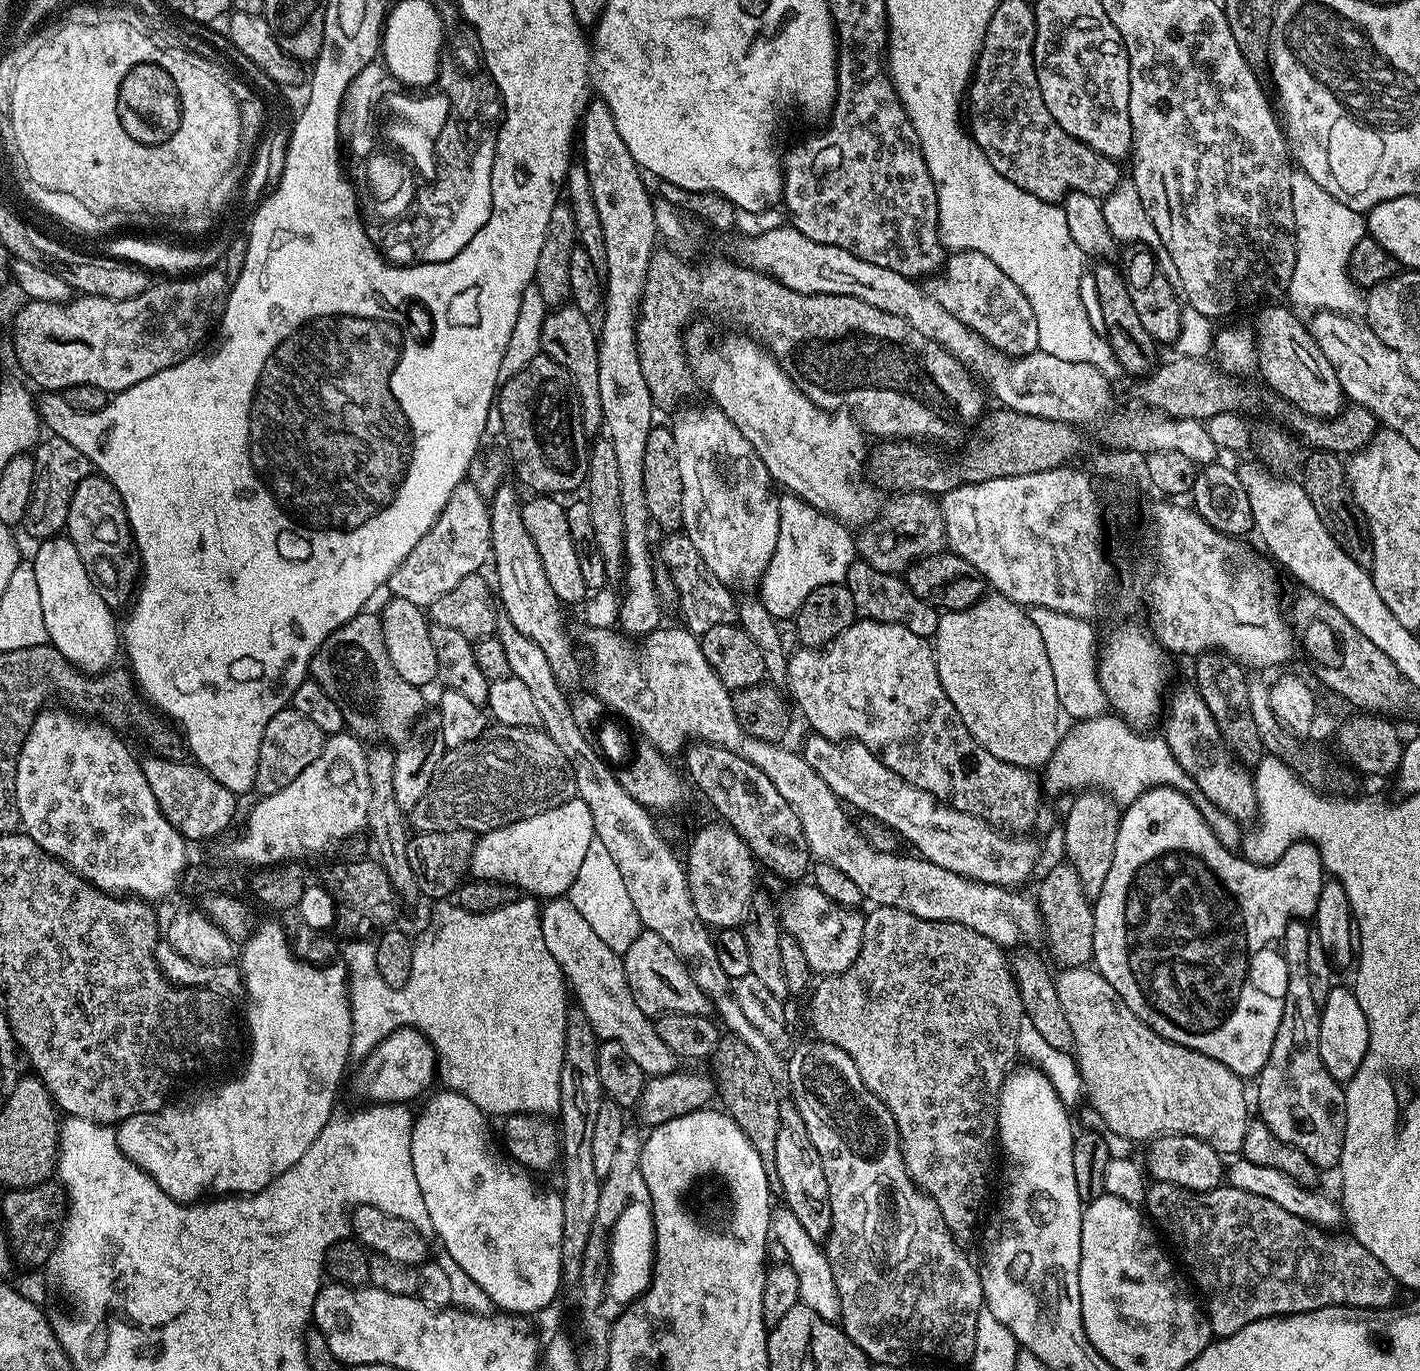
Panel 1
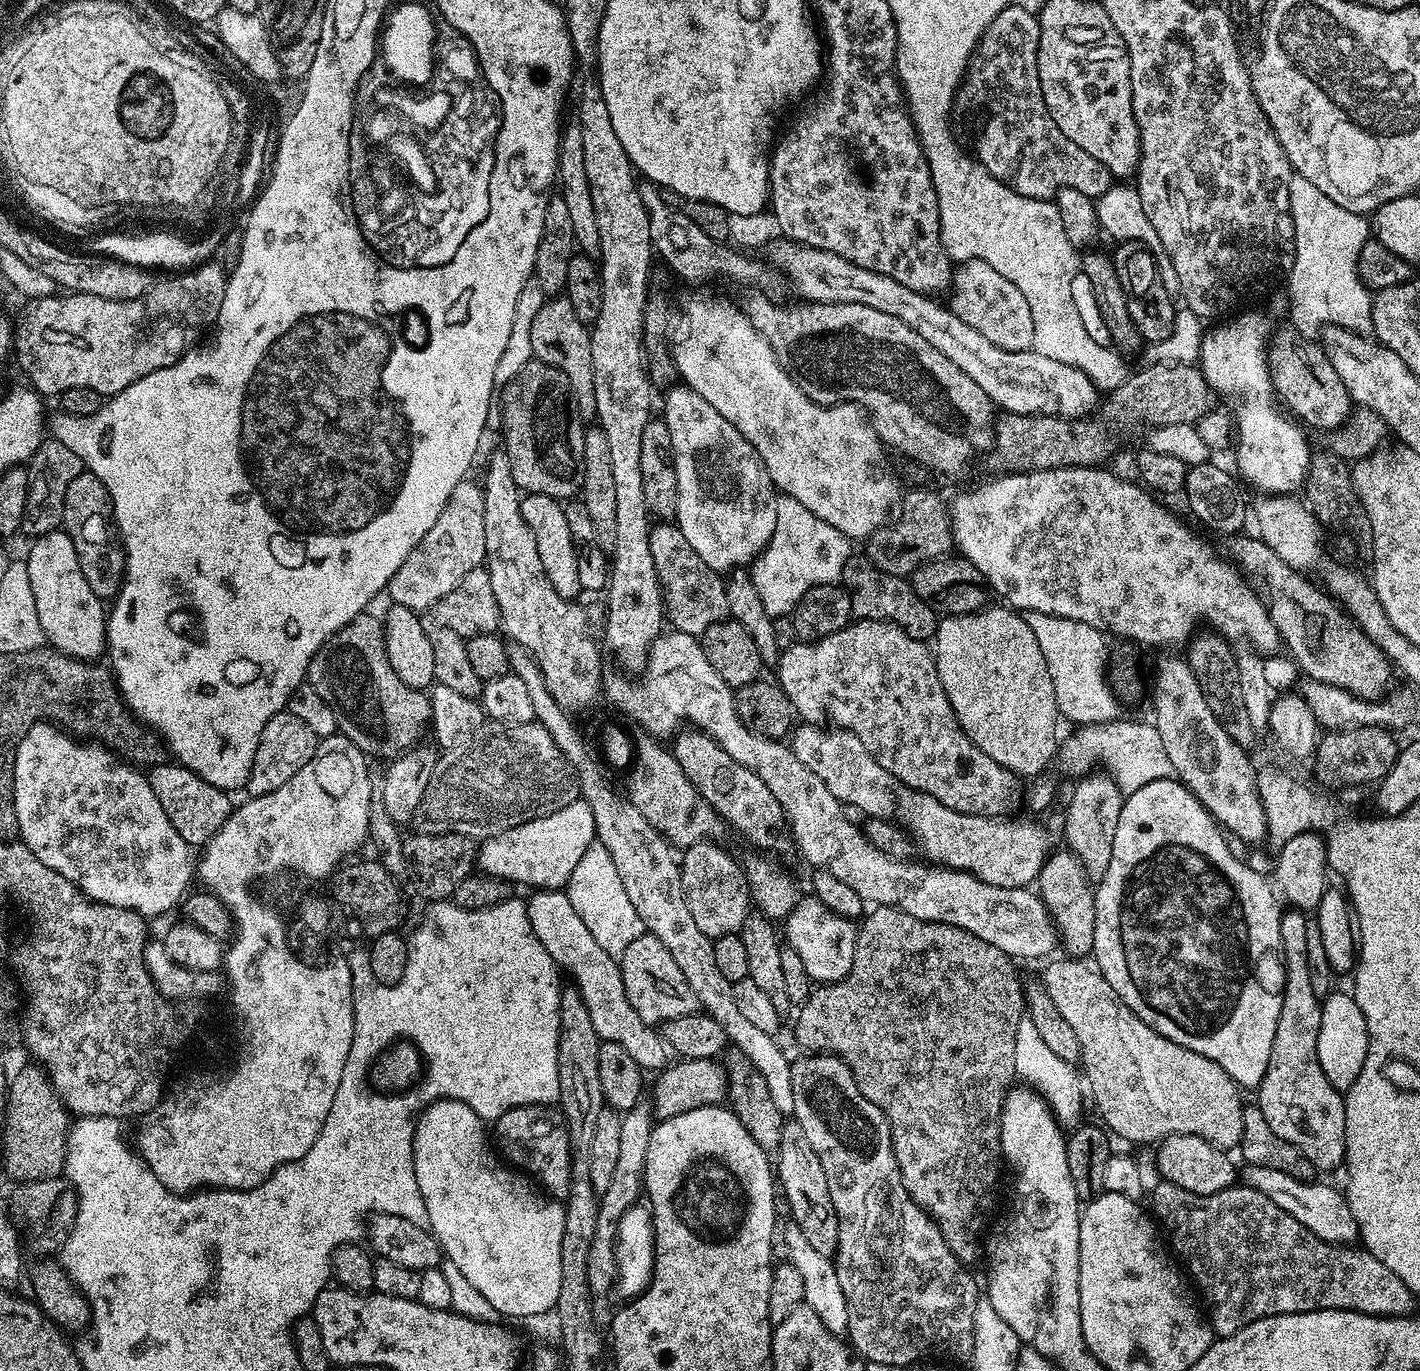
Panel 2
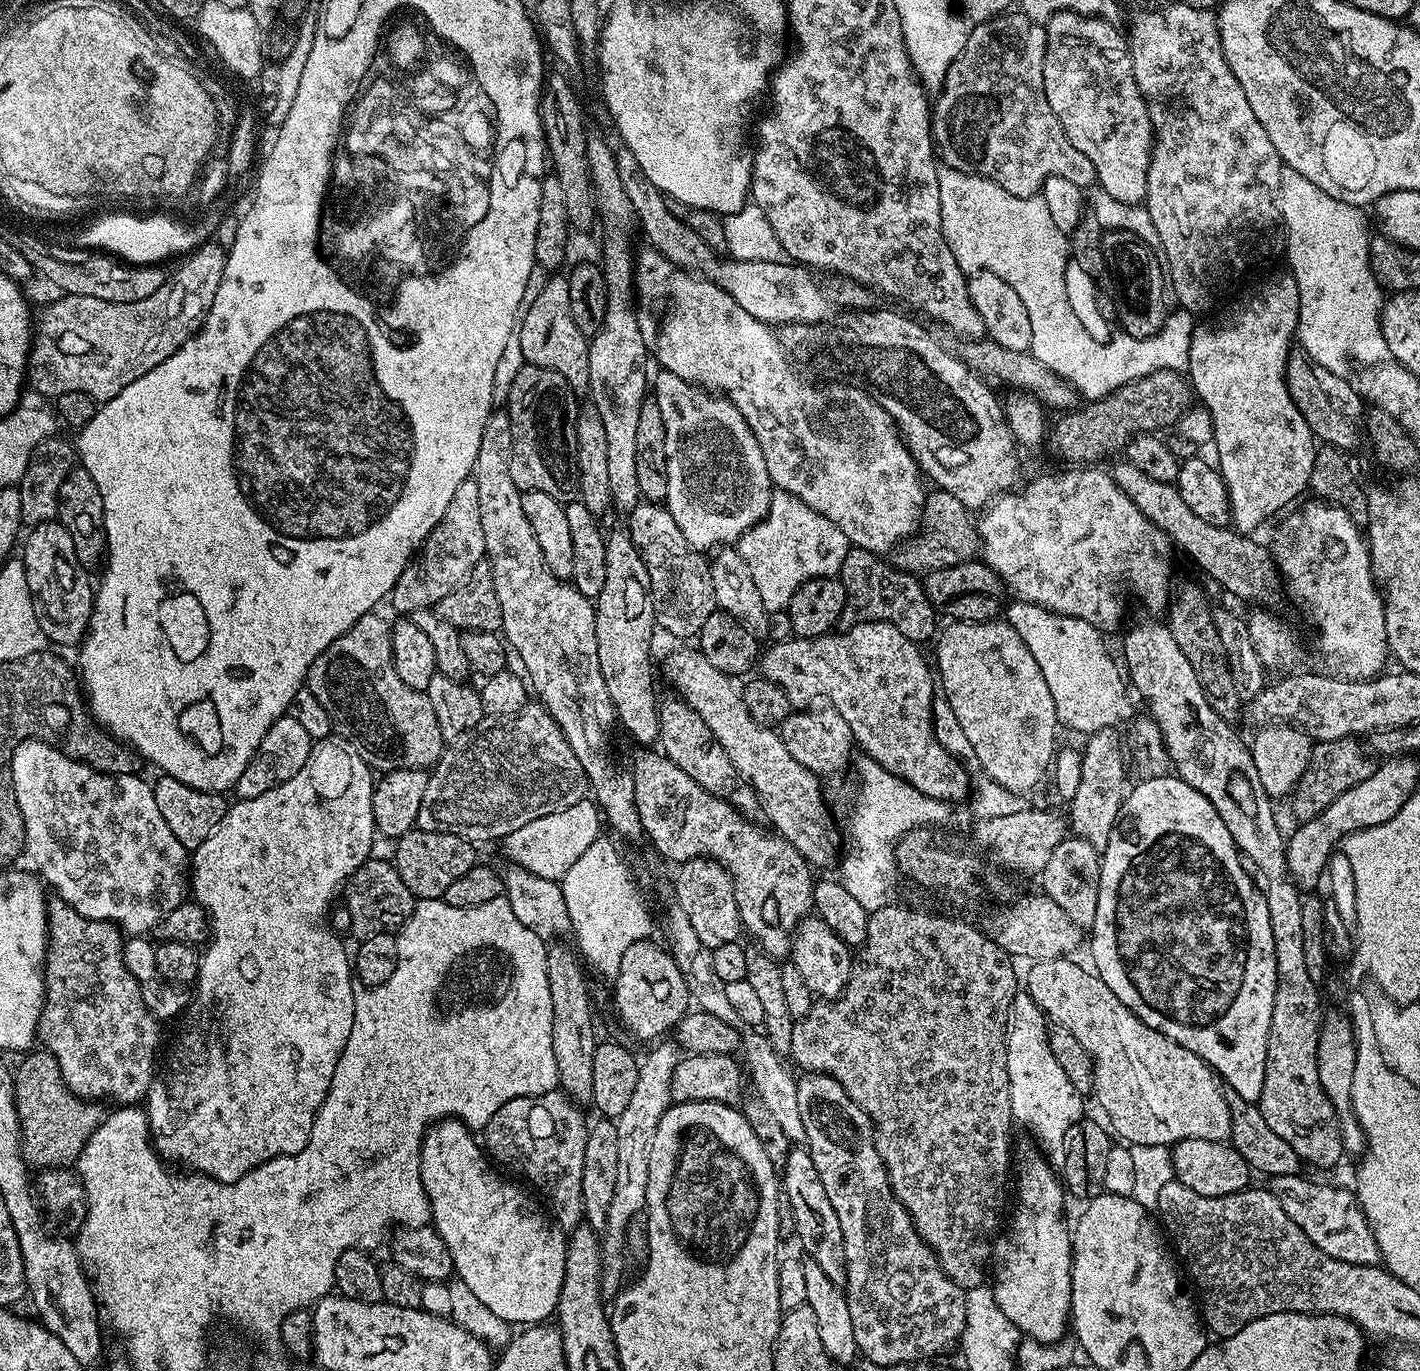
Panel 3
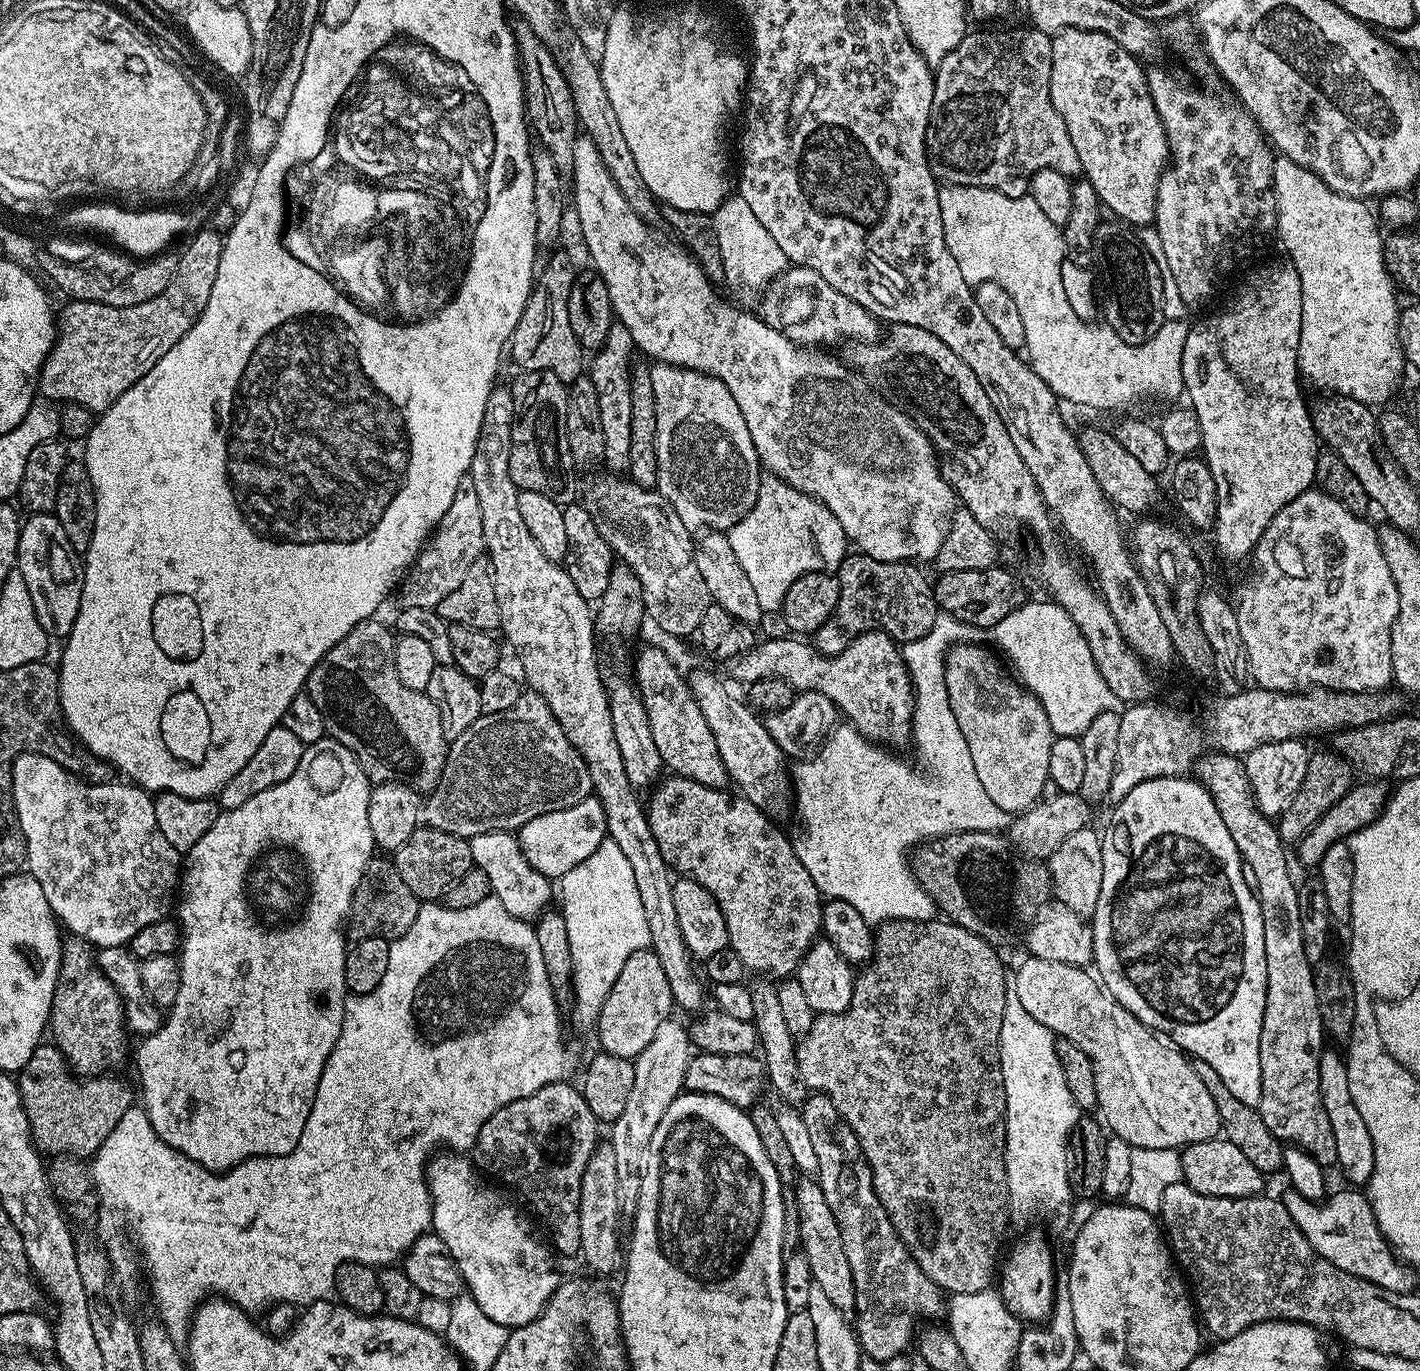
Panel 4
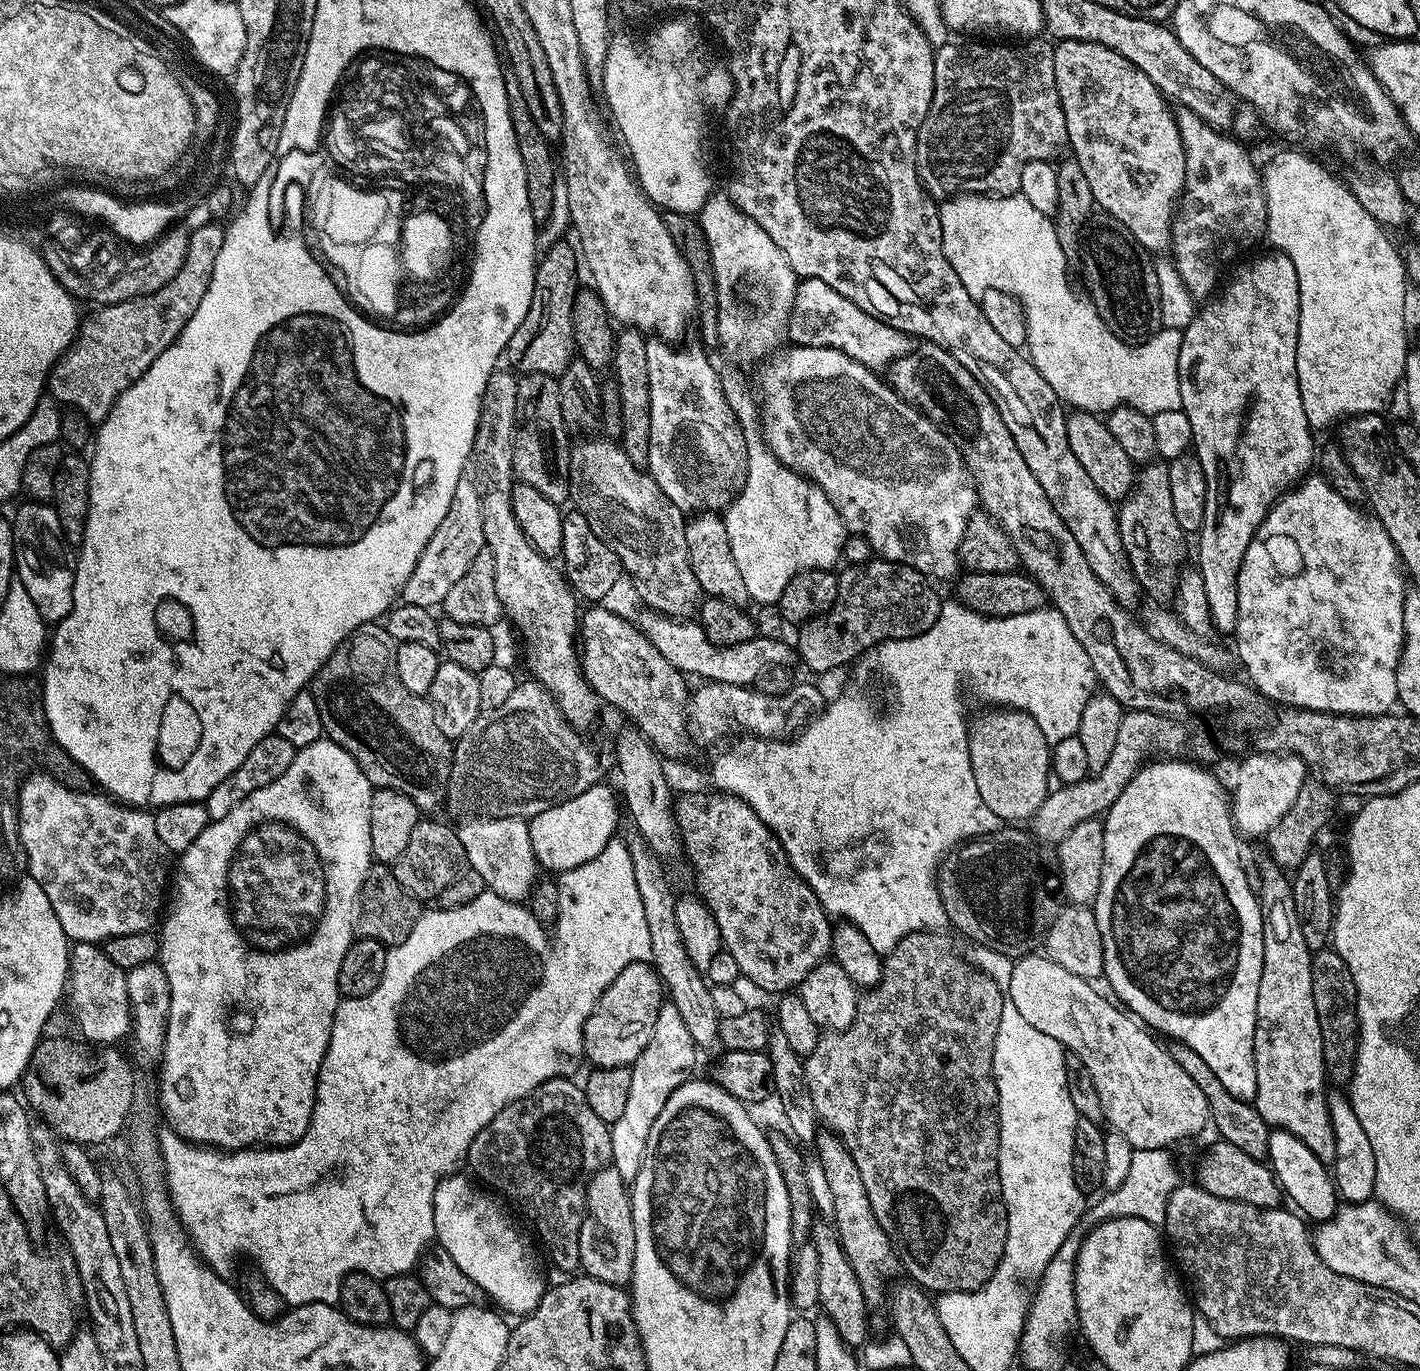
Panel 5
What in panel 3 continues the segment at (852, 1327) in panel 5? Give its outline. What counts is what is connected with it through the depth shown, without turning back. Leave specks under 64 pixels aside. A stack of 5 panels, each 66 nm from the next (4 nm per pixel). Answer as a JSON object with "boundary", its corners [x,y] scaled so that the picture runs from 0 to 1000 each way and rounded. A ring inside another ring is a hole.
{"boundary":[[[561,836],[556,840],[554,850],[551,853],[551,872],[556,877],[556,883],[559,883],[560,904],[563,904],[564,909],[566,910],[565,915],[571,921],[576,923],[582,929],[582,932],[585,932],[585,935],[594,938],[596,935],[596,905],[593,903],[593,894],[590,892],[590,885],[587,883],[587,879],[582,872],[579,859],[576,859],[573,845],[570,845],[568,837]]]}

